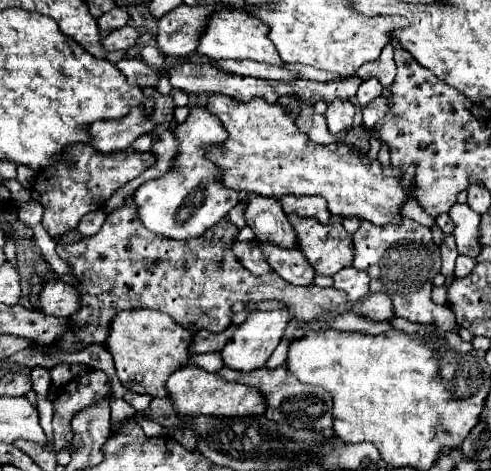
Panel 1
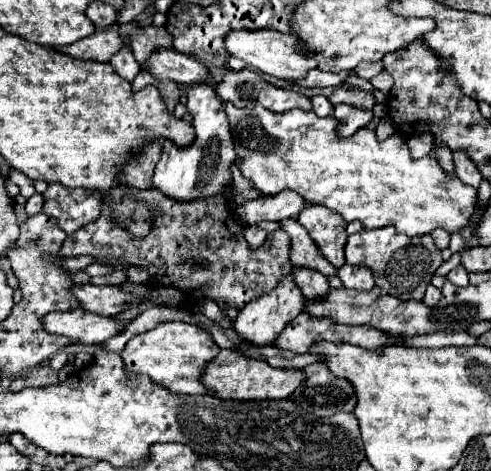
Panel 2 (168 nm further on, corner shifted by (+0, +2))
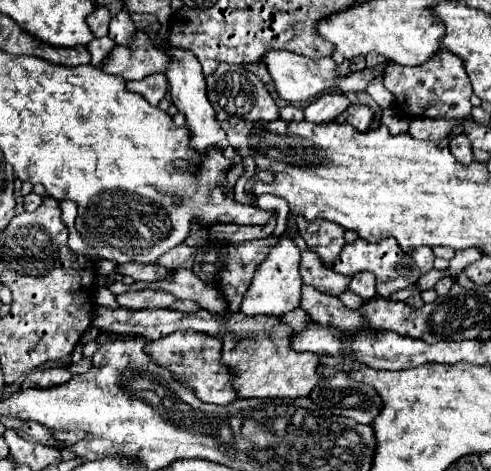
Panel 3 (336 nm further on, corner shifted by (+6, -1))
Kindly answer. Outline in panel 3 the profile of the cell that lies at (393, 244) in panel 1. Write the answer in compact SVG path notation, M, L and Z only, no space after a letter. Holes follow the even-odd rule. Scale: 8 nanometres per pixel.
M357 238L351 244L345 244L341 256L333 262L327 262L325 266L329 266L331 270L345 274L345 276L353 276L353 272L373 272L377 278L377 294L389 298L391 294L395 294L397 290L403 290L407 286L413 286L419 276L423 276L425 272L433 270L433 250L429 246L421 246L421 248L413 248L409 252L403 252L401 248L397 248L397 242L393 238L381 240L381 242L367 242L363 238Z

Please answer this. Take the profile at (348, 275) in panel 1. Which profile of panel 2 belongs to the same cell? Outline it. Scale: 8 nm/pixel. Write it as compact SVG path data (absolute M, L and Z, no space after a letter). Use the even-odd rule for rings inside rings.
M343 265L339 269L339 279L345 283L347 289L355 291L369 291L375 287L375 279L371 269L367 267L355 267L355 265Z

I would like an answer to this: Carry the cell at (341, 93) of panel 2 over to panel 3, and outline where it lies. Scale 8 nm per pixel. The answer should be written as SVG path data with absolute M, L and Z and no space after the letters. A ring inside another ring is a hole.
M323 94L311 104L303 108L305 120L321 124L321 122L333 122L341 112L345 112L351 106L351 100L345 94Z

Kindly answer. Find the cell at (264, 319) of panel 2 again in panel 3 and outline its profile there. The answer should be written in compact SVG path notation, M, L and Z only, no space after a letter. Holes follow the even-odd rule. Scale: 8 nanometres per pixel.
M283 234L277 248L273 252L269 252L269 256L259 264L253 284L249 286L249 290L243 298L241 312L245 316L259 316L259 314L283 316L299 306L301 286L303 286L303 282L299 276L299 248L287 234Z

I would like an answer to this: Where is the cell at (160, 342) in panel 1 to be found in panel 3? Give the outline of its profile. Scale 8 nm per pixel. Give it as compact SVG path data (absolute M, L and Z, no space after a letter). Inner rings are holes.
M179 330L161 340L145 344L145 354L151 356L159 366L167 368L177 382L191 388L199 400L211 404L229 404L237 398L237 394L233 392L229 370L221 368L221 346L221 340L213 340L203 332Z

